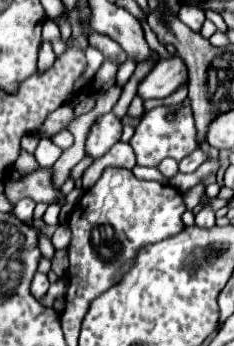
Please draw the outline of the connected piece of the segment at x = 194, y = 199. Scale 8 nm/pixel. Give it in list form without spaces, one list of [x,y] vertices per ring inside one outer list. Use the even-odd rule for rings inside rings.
[[[198,184],[198,186],[194,186],[194,188],[190,188],[188,192],[182,194],[182,196],[184,196],[184,204],[186,204],[188,210],[194,210],[194,208],[200,204],[202,196],[206,194],[204,190],[206,190],[206,186],[204,186],[204,184]]]

